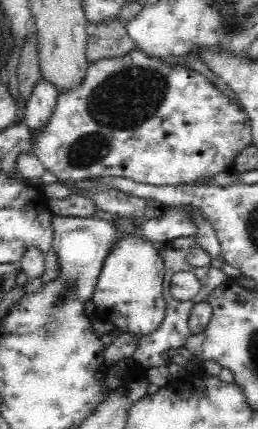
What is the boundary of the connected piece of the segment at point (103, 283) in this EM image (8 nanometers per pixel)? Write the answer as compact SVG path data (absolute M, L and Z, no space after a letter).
M115 215L111 220L120 232L120 238L103 260L103 267L90 301L95 305L96 317L104 323L111 323L119 330L134 335L151 334L163 322L166 300L163 287L165 278L164 259L159 257L158 246L139 237L139 228L133 218Z

